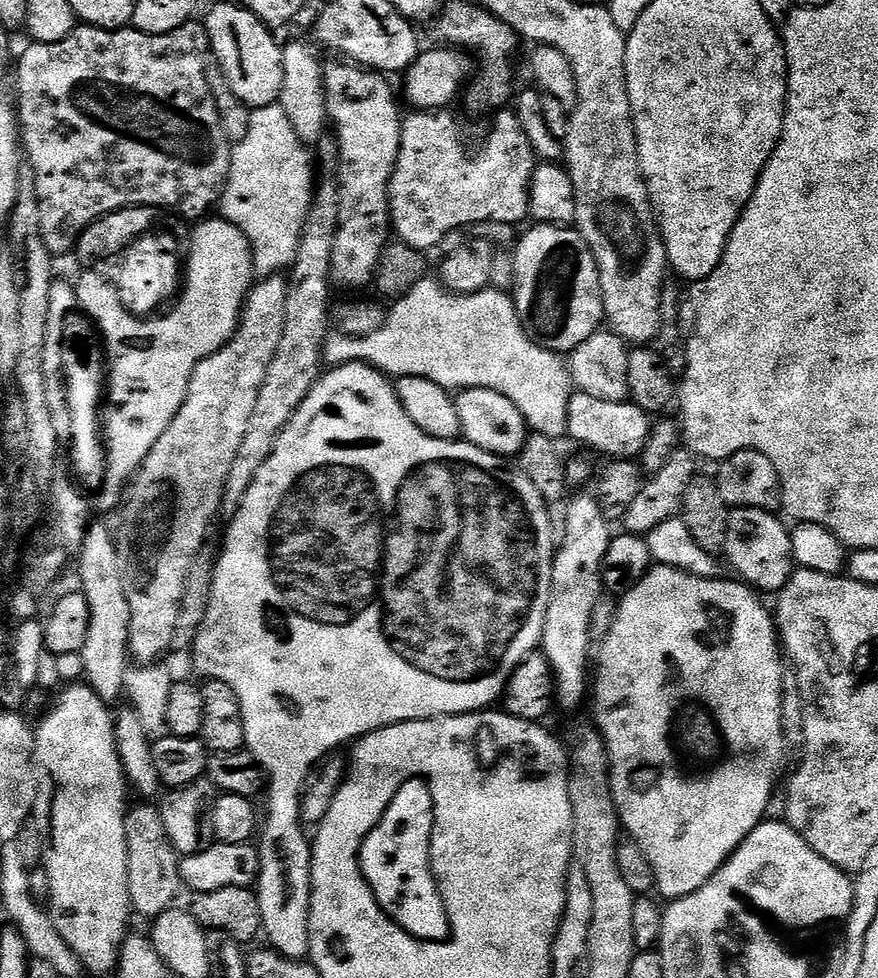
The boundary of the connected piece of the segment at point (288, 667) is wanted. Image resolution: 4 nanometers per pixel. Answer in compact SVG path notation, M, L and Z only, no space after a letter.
M353 362L353 363L350 363L350 364L341 364L341 365L339 365L339 366L332 366L332 367L329 367L329 368L328 368L328 369L327 369L327 371L325 371L325 372L324 372L324 373L323 373L323 375L321 375L321 377L320 377L320 379L319 379L319 380L317 380L317 382L316 382L316 385L315 385L315 386L314 386L314 387L312 387L312 389L311 389L311 390L310 390L310 394L306 394L306 398L305 398L305 399L304 399L304 401L303 401L303 402L302 402L302 406L298 406L298 410L297 410L297 411L296 411L296 413L294 413L294 414L293 414L293 416L292 416L292 417L291 417L291 418L290 418L290 422L289 422L289 423L288 423L288 425L287 425L287 426L286 426L286 427L285 427L285 428L284 428L284 429L283 429L283 430L282 430L282 434L281 434L281 435L280 435L280 436L279 436L279 437L278 437L278 439L276 439L276 445L275 445L275 446L274 446L274 450L273 450L273 451L272 451L272 453L271 453L271 454L270 454L270 458L266 458L266 462L265 462L265 463L264 463L264 465L263 465L263 466L262 466L262 470L258 470L258 474L257 474L257 475L256 475L256 477L255 477L255 478L254 478L254 482L253 482L253 483L252 483L252 485L251 485L251 486L250 486L250 490L246 490L246 496L245 496L245 497L244 497L244 498L242 498L242 504L241 504L241 506L240 506L240 509L239 509L239 510L238 510L238 512L237 512L237 514L236 514L236 516L235 516L235 517L234 517L234 519L233 519L233 520L232 520L232 521L231 521L231 522L230 522L230 523L229 523L229 524L228 524L228 525L227 525L227 528L228 528L228 533L226 533L226 534L225 534L225 536L224 536L224 549L222 549L222 550L221 550L221 552L220 552L220 550L219 550L219 552L218 552L218 555L217 555L217 556L216 556L216 557L215 557L215 568L214 568L214 570L213 570L213 582L212 582L212 593L211 593L211 594L210 594L210 600L209 600L209 608L208 608L208 609L207 609L207 610L206 610L206 614L205 614L205 620L204 620L204 621L203 621L203 622L202 622L202 624L201 624L201 628L200 628L200 629L199 629L199 630L198 630L198 632L197 632L197 636L196 636L196 640L195 640L195 641L194 641L194 642L193 642L193 644L192 644L192 646L191 646L191 649L190 649L190 657L191 657L191 656L192 656L192 660L193 660L193 662L194 662L194 663L196 663L196 668L197 668L197 670L198 670L198 671L200 671L200 672L201 672L201 674L202 674L202 675L204 675L204 678L207 678L207 679L208 679L208 680L221 680L221 681L222 681L222 682L226 682L226 686L230 686L230 687L231 687L231 688L232 688L232 689L233 689L233 690L234 690L234 694L238 694L238 695L239 695L239 696L240 696L240 705L241 705L241 706L242 706L242 718L243 718L243 719L244 719L244 725L245 725L245 726L246 726L246 738L245 738L245 739L244 739L244 742L245 742L245 745L246 745L246 748L247 748L247 751L249 751L249 752L251 752L251 753L252 753L252 755L253 755L253 756L255 756L255 757L256 757L256 761L257 761L257 762L258 762L258 763L259 763L259 764L260 764L260 767L261 767L261 768L263 768L263 769L264 769L264 771L265 771L265 773L266 773L266 796L267 796L267 792L268 792L268 804L266 804L266 814L282 814L282 808L300 808L300 797L301 797L301 793L302 793L302 792L304 792L304 790L305 790L305 788L306 788L306 785L307 785L307 784L308 784L308 783L309 783L309 780L310 780L310 774L309 774L309 776L308 776L308 771L310 771L310 770L311 770L311 768L312 768L312 767L314 767L314 768L313 768L313 769L315 769L315 768L316 768L316 767L317 767L317 765L319 765L319 764L320 764L320 763L321 763L321 761L323 761L323 760L324 760L324 759L325 759L325 757L327 757L327 756L328 756L328 755L329 755L329 754L332 754L332 753L335 753L335 752L336 752L336 751L337 751L337 750L335 750L335 748L336 748L336 747L338 747L338 746L339 746L339 744L344 744L344 743L346 743L346 742L347 742L347 740L349 740L349 742L355 742L355 741L357 741L357 740L359 740L359 739L360 739L360 737L362 737L362 736L367 736L367 735L368 735L368 733L369 733L369 732L376 732L376 731L377 731L377 730L379 730L379 729L380 729L380 728L386 728L386 727L388 727L388 725L390 725L390 724L401 724L401 723L402 723L402 722L406 722L406 721L407 721L407 720L433 720L433 718L435 718L435 717L436 717L436 716L461 716L461 714L463 714L463 713L464 713L464 712L483 712L483 711L485 711L485 710L488 710L488 709L491 709L491 708L492 708L492 707L493 707L493 705L495 705L495 704L492 704L492 703L494 703L494 702L495 702L495 700L496 700L496 703L497 703L497 701L499 701L499 700L500 700L500 699L501 699L501 696L502 696L502 695L503 695L503 692L504 692L504 687L506 687L506 686L507 686L507 685L508 685L508 679L510 679L510 678L511 678L511 677L512 677L512 671L513 671L513 670L515 670L515 668L516 668L516 667L518 667L518 665L520 665L520 663L522 663L522 661L523 661L523 660L525 660L525 658L527 658L527 656L529 656L529 654L531 654L531 653L532 653L532 652L534 652L534 651L537 651L537 649L539 649L539 648L540 648L540 639L541 639L541 638L542 638L542 630L543 630L543 629L544 629L544 623L545 623L545 622L546 622L546 606L547 606L547 605L548 605L548 603L549 603L549 602L550 602L550 590L551 590L551 589L552 589L552 562L553 562L553 560L555 560L555 559L556 559L556 549L557 549L557 547L558 547L558 544L557 544L557 541L556 541L556 540L555 540L555 539L554 539L554 536L553 536L553 540L552 540L552 520L551 520L551 518L550 518L550 517L548 517L548 512L550 512L550 508L549 508L549 505L547 505L547 504L545 504L545 503L544 503L544 499L543 499L543 498L542 498L542 497L541 497L541 496L540 496L540 495L539 495L539 494L538 494L538 490L534 490L534 486L533 486L533 485L532 485L532 483L530 483L530 481L528 481L528 480L527 480L527 478L525 478L525 476L524 476L524 474L523 474L523 472L521 472L521 471L519 471L519 470L513 470L513 472L511 472L511 470L510 470L510 469L508 469L508 468L504 468L504 464L505 464L505 461L504 461L504 460L503 460L503 459L501 459L501 457L499 457L499 456L495 456L495 454L493 454L493 452L487 452L487 451L486 451L486 450L482 450L482 449L481 449L481 448L479 448L479 447L478 447L478 446L474 446L474 445L473 445L473 444L470 444L470 443L467 443L467 442L465 442L465 441L464 441L464 440L463 440L463 439L460 439L460 438L457 438L457 439L454 439L454 440L439 440L439 439L438 439L438 438L430 438L430 437L429 437L429 436L427 436L427 434L425 434L425 433L424 433L424 432L423 432L423 431L422 431L422 430L418 430L418 426L414 426L414 422L412 422L412 421L411 421L411 420L410 420L410 414L406 414L406 410L405 410L405 409L404 409L404 407L403 407L403 406L402 406L402 402L401 402L401 401L400 401L400 399L399 399L399 398L398 398L398 394L397 394L397 393L396 393L396 389L395 389L395 387L393 387L393 385L392 385L392 384L391 384L391 383L390 383L390 380L389 380L389 384L388 384L388 380L389 380L389 377L388 377L388 376L387 376L387 375L385 375L385 373L383 373L383 372L379 372L379 371L378 371L378 369L377 369L377 368L373 368L373 367L372 367L372 365L371 365L371 364L369 364L369 363L367 363L367 362Z

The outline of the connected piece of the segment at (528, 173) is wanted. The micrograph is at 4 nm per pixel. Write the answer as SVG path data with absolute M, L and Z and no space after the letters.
M412 110L403 117L400 125L400 149L398 150L398 162L394 166L394 174L388 183L388 201L390 202L390 214L392 215L392 227L399 243L408 244L411 248L421 250L439 249L442 238L446 238L446 234L457 230L467 229L467 224L484 224L489 220L492 224L520 224L523 220L529 219L528 207L530 206L530 182L532 175L538 163L538 157L534 149L531 148L530 139L526 136L522 128L522 122L519 120L515 111L500 110L495 113L496 121L492 124L492 129L488 132L488 137L484 140L484 149L476 152L473 156L468 156L468 148L464 145L464 140L460 137L460 128L456 125L456 120L451 116L451 111L441 110L439 112L421 112Z

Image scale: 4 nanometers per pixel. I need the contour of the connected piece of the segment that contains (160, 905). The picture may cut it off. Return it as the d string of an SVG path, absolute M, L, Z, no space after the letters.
M140 802L136 809L124 817L126 838L128 839L128 893L132 911L138 917L155 918L177 903L176 895L182 892L180 878L180 853L174 850L162 826L162 814L152 802Z

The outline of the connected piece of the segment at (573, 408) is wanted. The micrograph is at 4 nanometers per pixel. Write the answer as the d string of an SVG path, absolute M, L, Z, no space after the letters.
M573 391L568 407L568 436L578 443L601 452L606 458L619 458L631 461L643 452L653 421L649 413L643 412L631 402L602 402L594 394Z

